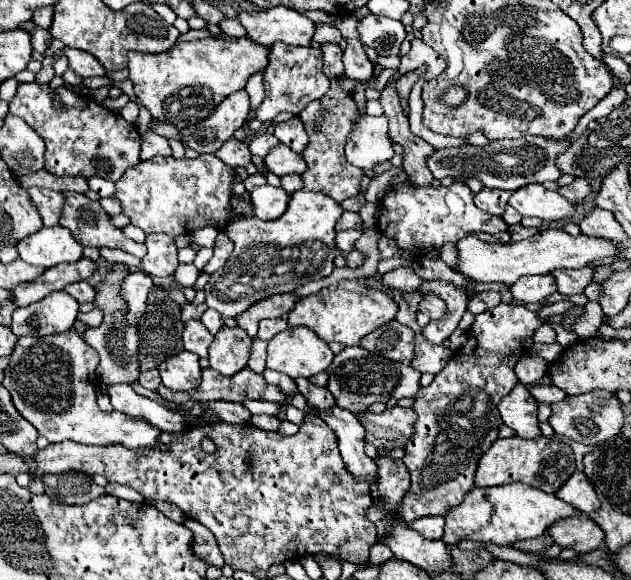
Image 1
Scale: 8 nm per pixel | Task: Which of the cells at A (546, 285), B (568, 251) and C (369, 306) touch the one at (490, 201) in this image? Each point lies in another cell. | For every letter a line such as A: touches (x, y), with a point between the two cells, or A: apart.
A: apart
B: apart
C: apart

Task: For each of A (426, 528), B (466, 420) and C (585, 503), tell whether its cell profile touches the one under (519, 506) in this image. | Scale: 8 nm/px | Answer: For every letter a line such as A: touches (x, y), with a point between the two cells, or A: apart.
A: touches (443, 528)
B: touches (460, 503)
C: touches (568, 503)

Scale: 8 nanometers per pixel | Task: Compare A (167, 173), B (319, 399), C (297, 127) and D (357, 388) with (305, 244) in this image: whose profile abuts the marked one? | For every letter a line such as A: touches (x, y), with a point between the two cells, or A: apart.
A: touches (232, 221)
B: apart
C: apart
D: apart

